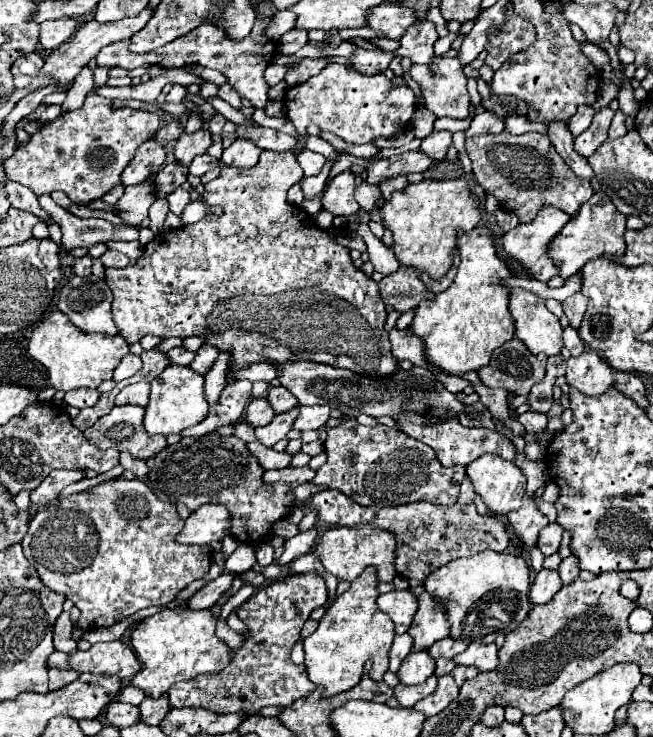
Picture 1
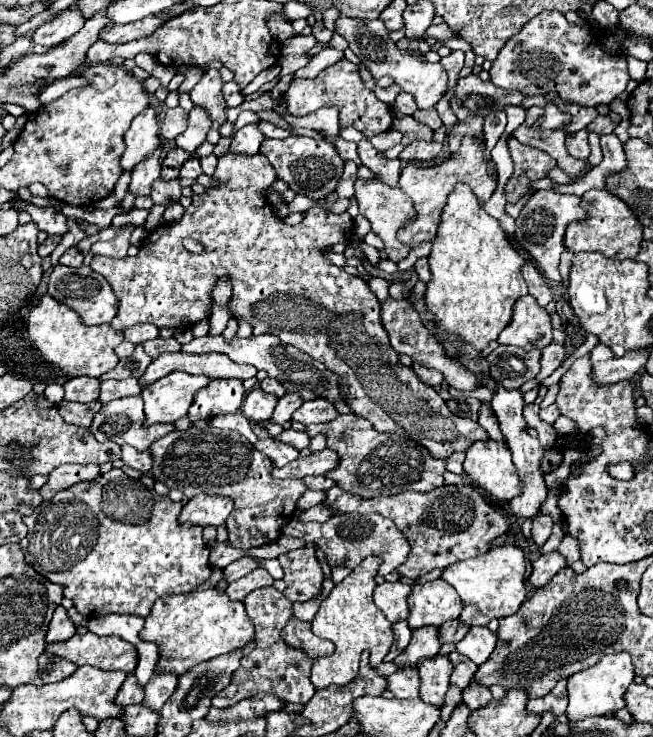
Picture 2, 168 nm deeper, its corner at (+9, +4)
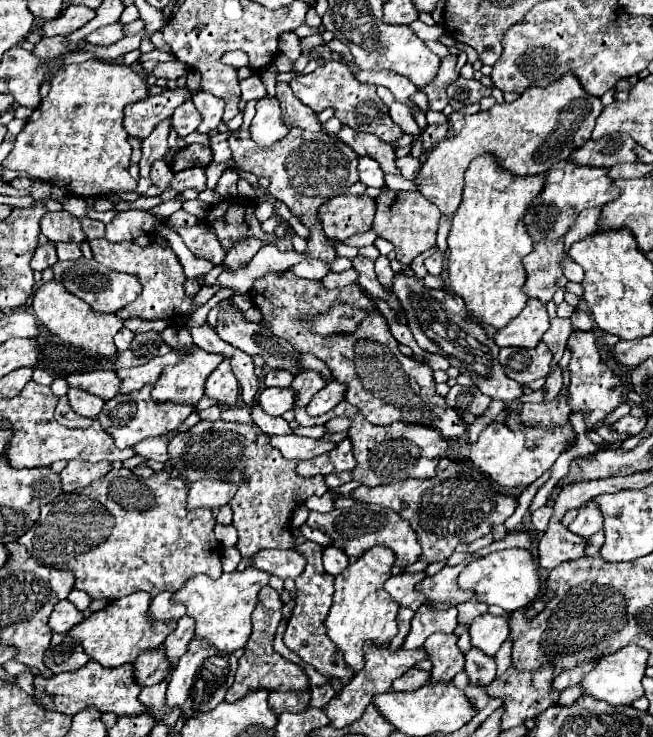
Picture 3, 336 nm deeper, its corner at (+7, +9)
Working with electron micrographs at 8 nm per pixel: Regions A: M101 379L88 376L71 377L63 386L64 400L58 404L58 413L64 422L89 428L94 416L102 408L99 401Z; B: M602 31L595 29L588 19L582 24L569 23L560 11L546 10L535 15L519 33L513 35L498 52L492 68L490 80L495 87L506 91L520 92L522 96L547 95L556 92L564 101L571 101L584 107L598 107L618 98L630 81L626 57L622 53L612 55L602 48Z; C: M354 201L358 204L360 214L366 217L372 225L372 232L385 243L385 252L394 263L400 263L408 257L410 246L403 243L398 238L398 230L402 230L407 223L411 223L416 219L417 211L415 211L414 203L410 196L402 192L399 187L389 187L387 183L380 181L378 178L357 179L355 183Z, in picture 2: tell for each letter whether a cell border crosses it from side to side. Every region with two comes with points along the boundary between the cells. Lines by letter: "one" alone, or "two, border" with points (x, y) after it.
A: two, border (64, 400), (85, 403), (94, 400), (98, 401)
B: one
C: one

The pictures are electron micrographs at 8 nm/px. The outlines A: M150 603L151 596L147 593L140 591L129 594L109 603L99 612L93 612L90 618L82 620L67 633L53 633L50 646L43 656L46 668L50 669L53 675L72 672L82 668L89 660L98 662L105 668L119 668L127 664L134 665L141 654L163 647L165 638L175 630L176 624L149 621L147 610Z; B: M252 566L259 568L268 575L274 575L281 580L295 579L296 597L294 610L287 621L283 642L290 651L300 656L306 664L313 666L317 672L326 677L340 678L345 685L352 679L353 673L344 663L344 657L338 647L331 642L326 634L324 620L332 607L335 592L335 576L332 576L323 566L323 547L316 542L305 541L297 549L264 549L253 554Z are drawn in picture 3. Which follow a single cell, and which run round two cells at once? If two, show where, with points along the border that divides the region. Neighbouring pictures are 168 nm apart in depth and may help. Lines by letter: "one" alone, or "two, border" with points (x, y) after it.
A: two, border (66, 634), (70, 635), (79, 644), (90, 659)
B: two, border (297, 549), (305, 560), (305, 566), (295, 579)

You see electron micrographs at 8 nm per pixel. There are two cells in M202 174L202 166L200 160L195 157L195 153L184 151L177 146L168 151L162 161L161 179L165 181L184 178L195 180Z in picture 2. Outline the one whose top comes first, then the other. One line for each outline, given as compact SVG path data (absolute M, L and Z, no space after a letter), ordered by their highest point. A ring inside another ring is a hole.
M174 146L162 161L161 179L165 179L165 181L179 179L180 168L186 160L193 159L194 156L195 153L190 153Z
M195 156L193 159L186 160L184 165L180 168L179 179L199 179L203 174L200 160Z

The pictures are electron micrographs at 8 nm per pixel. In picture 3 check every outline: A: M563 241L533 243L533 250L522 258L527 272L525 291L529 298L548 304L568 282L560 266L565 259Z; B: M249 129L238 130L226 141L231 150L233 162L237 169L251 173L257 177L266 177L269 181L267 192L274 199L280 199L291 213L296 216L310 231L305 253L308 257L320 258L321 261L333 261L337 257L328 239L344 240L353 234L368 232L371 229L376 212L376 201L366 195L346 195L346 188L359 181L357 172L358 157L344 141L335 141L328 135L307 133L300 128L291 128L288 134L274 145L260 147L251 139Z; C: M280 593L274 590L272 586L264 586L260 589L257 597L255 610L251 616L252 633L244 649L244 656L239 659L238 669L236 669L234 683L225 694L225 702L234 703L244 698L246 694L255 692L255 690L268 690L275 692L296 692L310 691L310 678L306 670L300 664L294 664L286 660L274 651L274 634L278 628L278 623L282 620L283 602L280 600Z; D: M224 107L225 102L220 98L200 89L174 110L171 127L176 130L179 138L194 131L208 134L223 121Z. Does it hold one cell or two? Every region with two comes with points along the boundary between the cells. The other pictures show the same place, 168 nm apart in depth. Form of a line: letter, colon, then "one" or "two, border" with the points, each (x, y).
A: one
B: two, border (345, 194), (335, 195), (323, 203), (316, 212), (320, 228), (327, 239)
C: one
D: two, border (191, 99), (201, 118), (196, 130)

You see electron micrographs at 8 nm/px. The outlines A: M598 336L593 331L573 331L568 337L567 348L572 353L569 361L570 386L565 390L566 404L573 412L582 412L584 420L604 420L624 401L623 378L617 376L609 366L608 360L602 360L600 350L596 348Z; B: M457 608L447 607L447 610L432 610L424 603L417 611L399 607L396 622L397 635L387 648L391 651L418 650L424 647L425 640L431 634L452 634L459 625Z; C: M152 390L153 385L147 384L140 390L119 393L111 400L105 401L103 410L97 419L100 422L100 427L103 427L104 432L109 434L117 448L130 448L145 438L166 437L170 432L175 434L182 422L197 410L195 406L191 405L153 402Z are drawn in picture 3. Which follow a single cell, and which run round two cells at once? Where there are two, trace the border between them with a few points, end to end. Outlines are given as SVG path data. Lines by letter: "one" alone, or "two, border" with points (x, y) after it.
A: one
B: two, border (415, 611), (410, 620), (409, 632), (401, 643), (401, 648)
C: one

